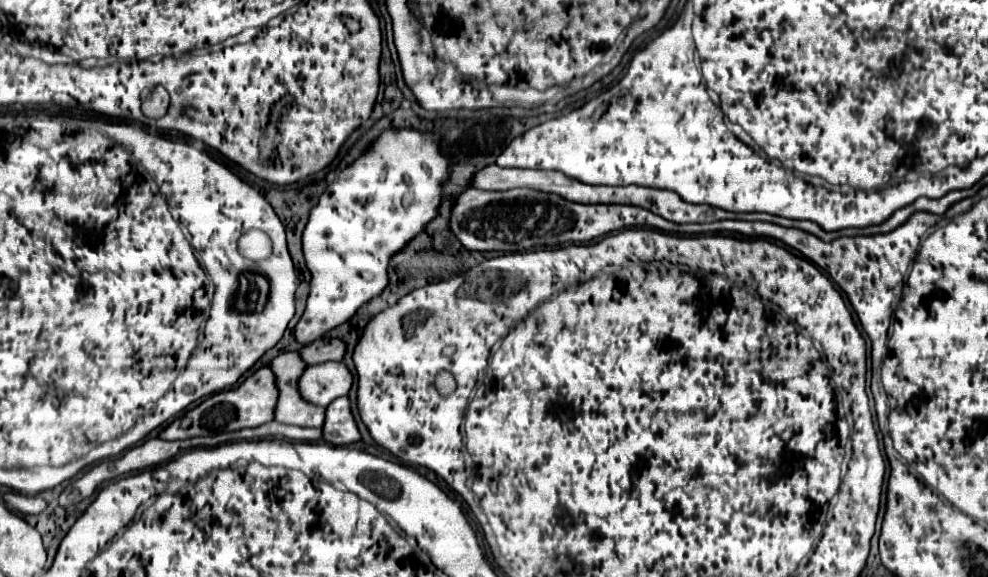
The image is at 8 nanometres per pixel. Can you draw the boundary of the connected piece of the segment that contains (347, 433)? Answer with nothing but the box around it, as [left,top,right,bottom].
[321,397,361,445]

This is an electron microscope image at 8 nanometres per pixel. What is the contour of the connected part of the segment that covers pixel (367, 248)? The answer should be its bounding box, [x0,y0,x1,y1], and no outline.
[295,129,449,345]

